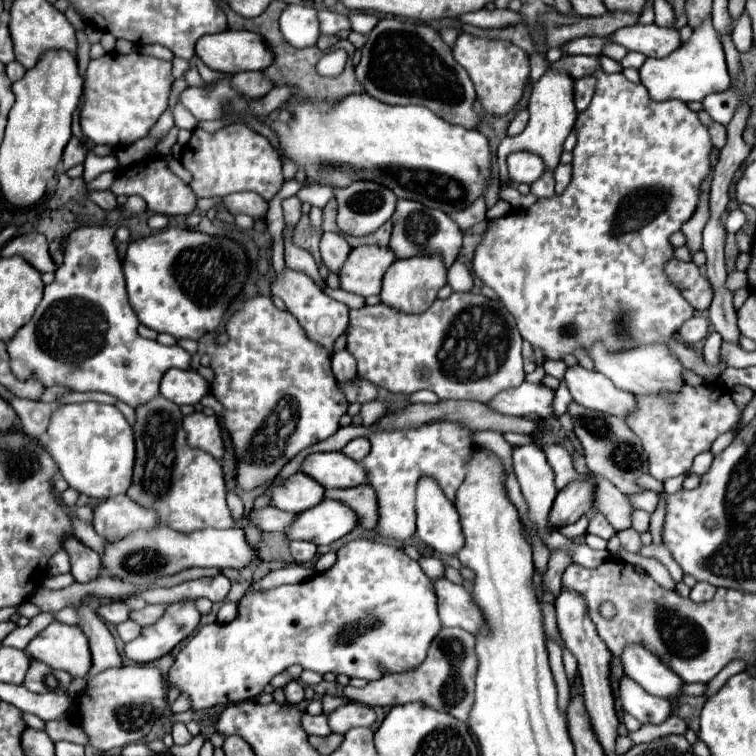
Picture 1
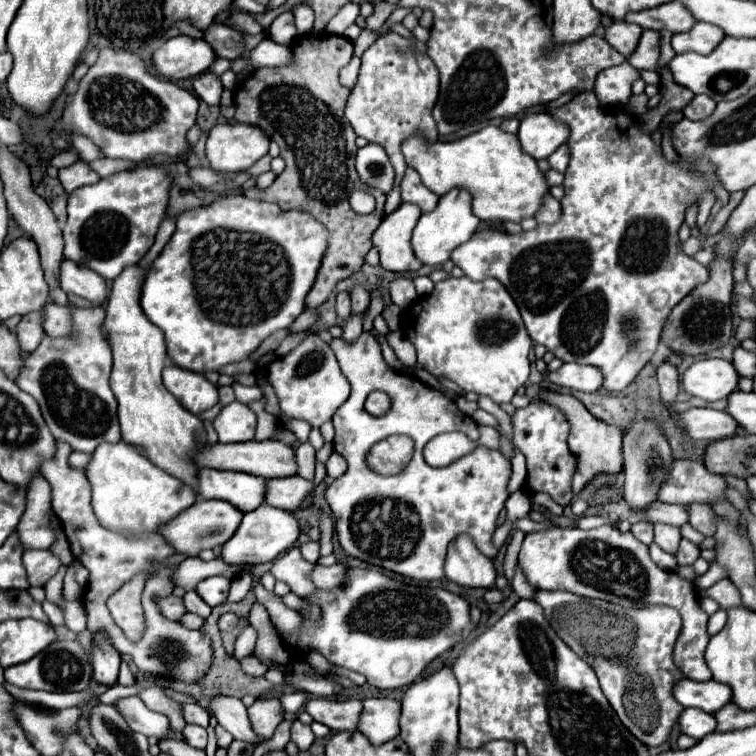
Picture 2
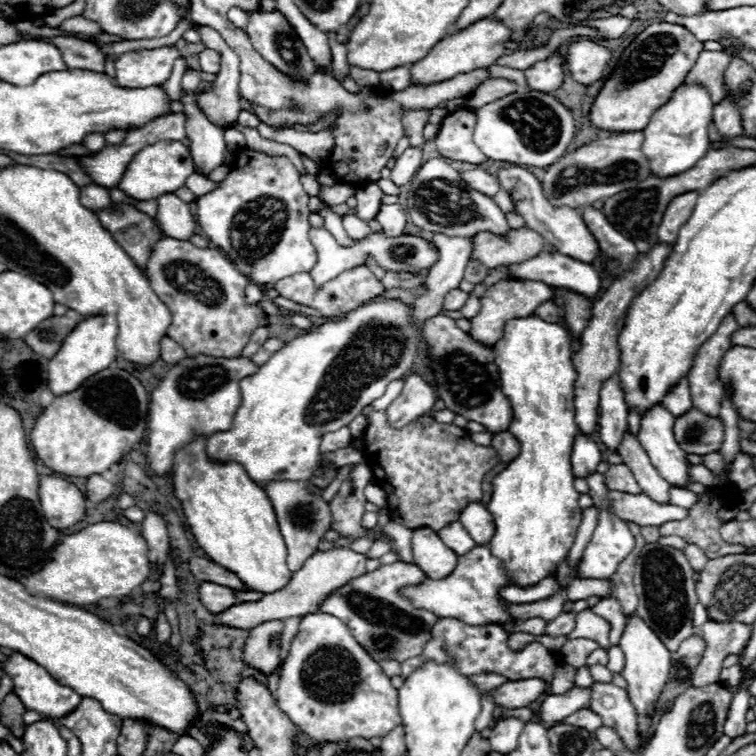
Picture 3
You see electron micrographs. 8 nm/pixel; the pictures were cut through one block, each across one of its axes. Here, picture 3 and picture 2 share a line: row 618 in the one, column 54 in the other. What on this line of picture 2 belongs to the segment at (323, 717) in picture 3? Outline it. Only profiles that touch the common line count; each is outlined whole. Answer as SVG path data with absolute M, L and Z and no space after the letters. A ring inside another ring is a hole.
M48 302L44 306L44 334L50 338L66 338L72 336L72 306L60 306L56 302Z

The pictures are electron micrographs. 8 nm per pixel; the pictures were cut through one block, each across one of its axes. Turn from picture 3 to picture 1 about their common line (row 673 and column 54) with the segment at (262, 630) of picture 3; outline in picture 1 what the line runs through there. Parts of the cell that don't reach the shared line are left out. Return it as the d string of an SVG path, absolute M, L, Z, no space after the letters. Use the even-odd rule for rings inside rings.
M30 232L12 238L4 250L2 256L22 256L26 262L30 262L38 272L56 272L56 264L48 252L48 240L44 234Z

